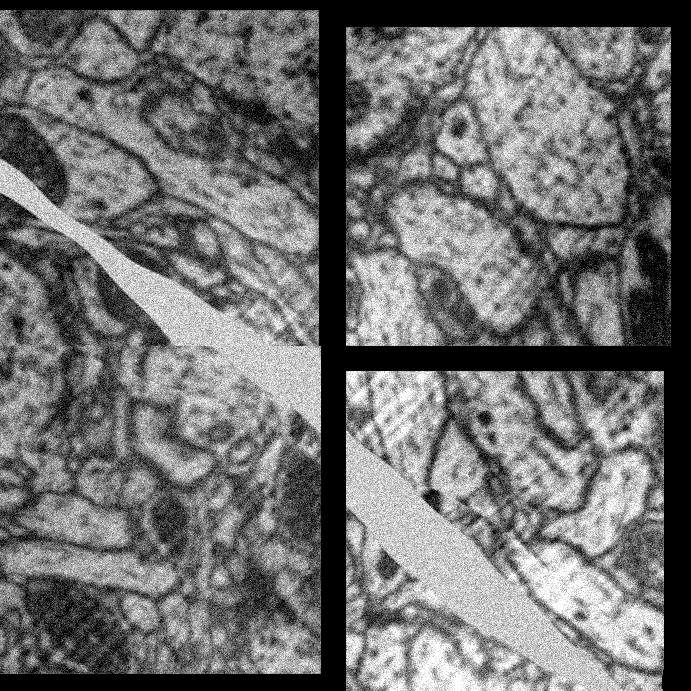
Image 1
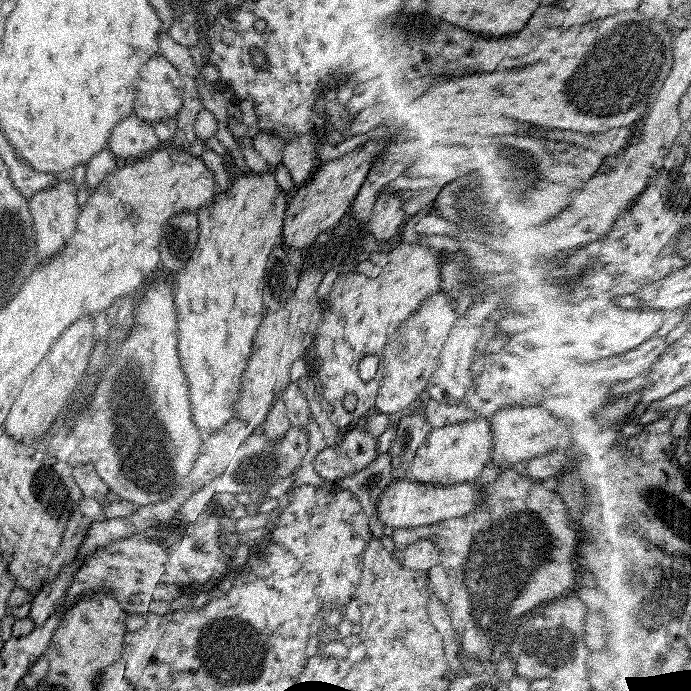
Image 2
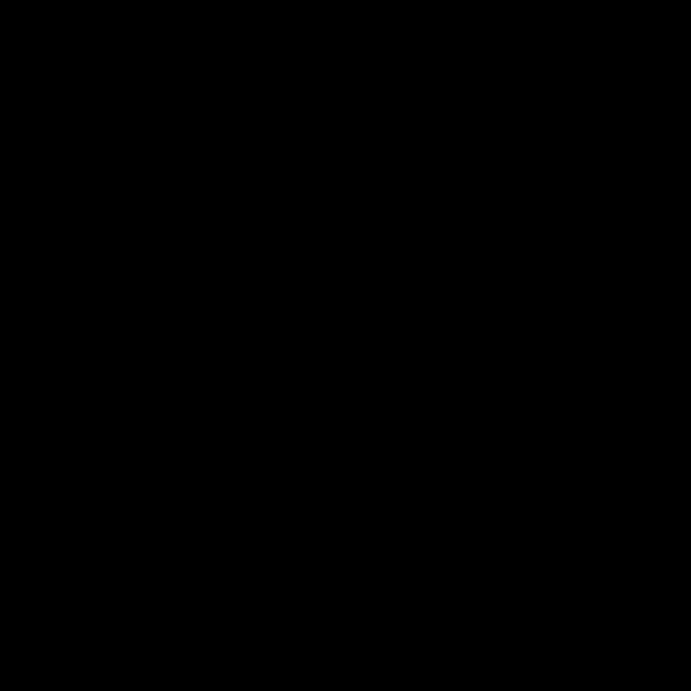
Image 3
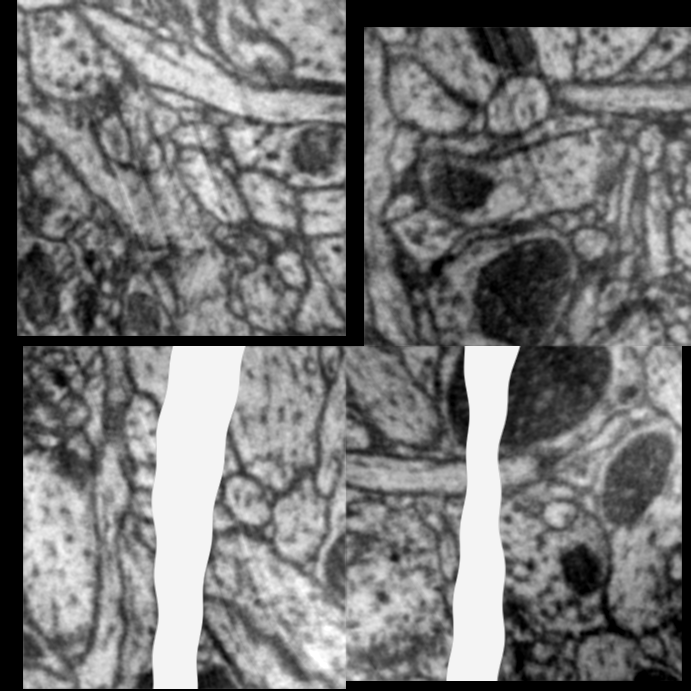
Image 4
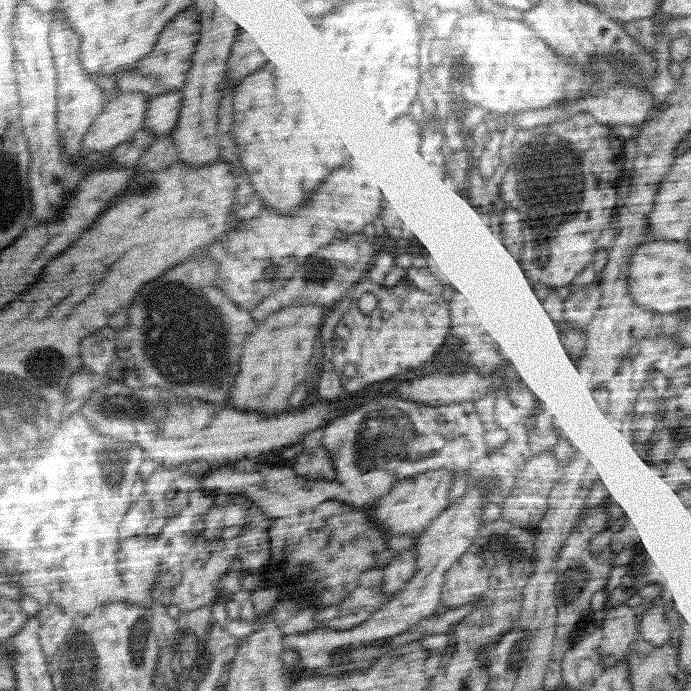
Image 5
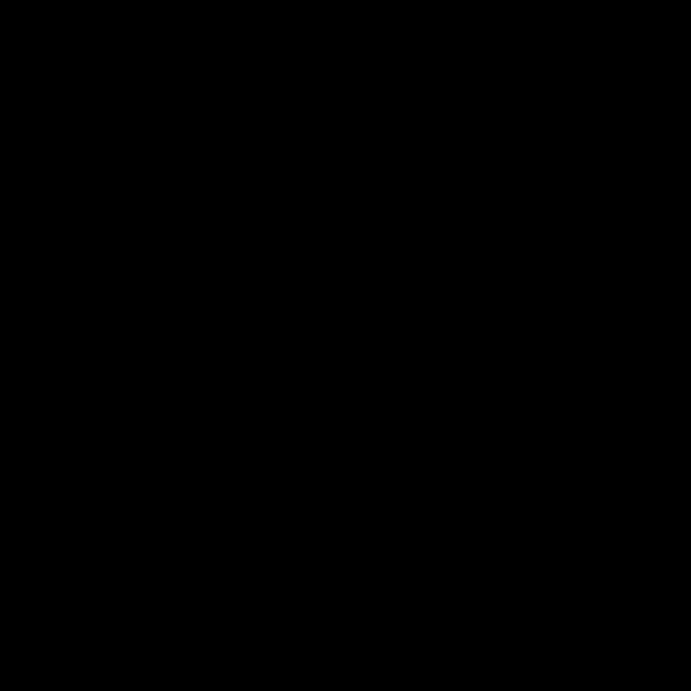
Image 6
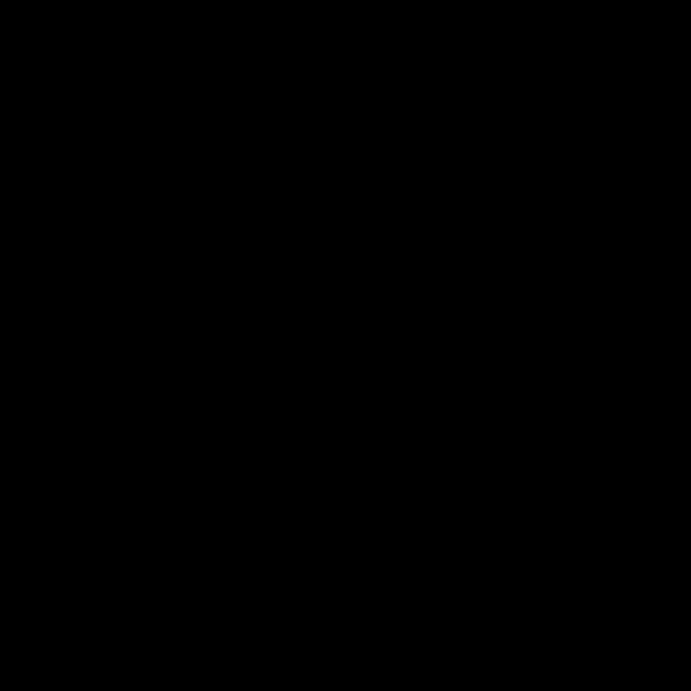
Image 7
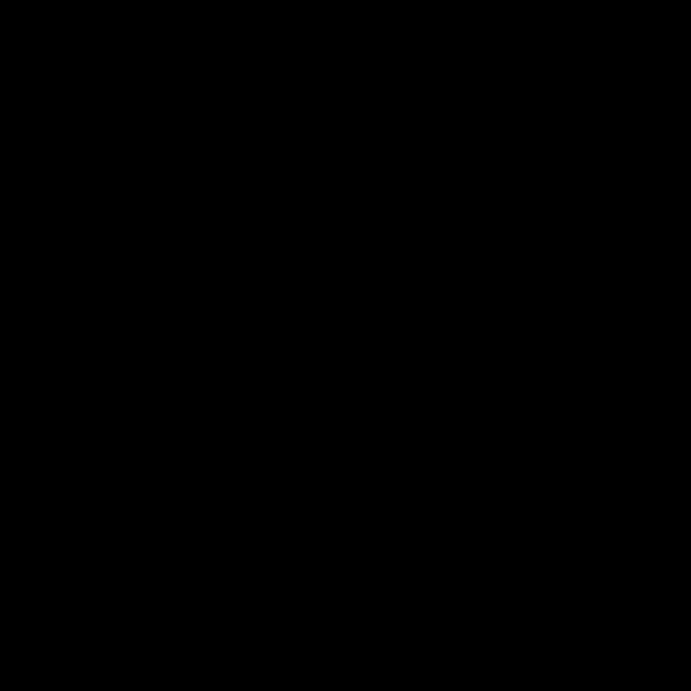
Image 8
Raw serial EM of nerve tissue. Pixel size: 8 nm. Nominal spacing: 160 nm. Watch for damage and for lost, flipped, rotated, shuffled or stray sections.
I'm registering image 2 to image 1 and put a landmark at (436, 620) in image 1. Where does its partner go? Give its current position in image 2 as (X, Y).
(95, 549)

